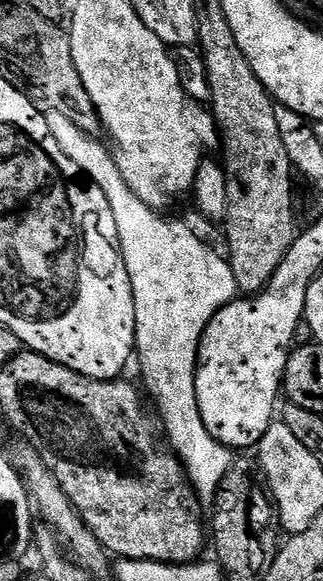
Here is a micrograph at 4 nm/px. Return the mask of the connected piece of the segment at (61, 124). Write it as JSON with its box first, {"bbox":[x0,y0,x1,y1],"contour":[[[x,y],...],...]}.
{"bbox":[46,111,237,502],"contour":[[[48,111],[46,113],[49,122],[49,130],[53,130],[53,138],[57,138],[57,146],[61,146],[61,150],[65,150],[65,154],[69,154],[69,158],[73,158],[73,162],[77,162],[77,166],[81,166],[81,170],[89,179],[97,186],[101,186],[101,190],[105,192],[105,198],[109,200],[109,206],[113,208],[113,219],[117,221],[117,234],[119,251],[123,254],[123,261],[129,270],[129,282],[133,286],[133,302],[135,303],[135,346],[134,351],[137,353],[137,364],[143,367],[143,376],[147,379],[147,388],[156,396],[155,404],[159,407],[158,415],[161,417],[162,427],[165,429],[165,440],[169,445],[170,451],[174,452],[179,458],[180,464],[187,469],[187,478],[191,481],[192,488],[195,489],[200,501],[207,502],[214,497],[215,492],[221,486],[221,482],[225,478],[225,474],[229,474],[229,470],[236,463],[236,453],[232,449],[226,448],[221,442],[217,442],[213,438],[213,434],[209,434],[209,430],[205,430],[205,422],[201,418],[201,410],[197,406],[197,386],[195,385],[195,369],[199,367],[199,343],[203,337],[203,331],[209,326],[209,322],[216,316],[221,309],[236,299],[237,289],[235,279],[233,278],[233,270],[230,263],[222,255],[218,256],[201,237],[195,236],[195,232],[187,224],[182,224],[179,220],[166,220],[166,215],[160,214],[156,209],[145,206],[145,202],[141,202],[141,198],[137,198],[137,194],[133,194],[133,190],[129,190],[129,186],[125,182],[125,178],[121,178],[121,170],[117,170],[114,155],[110,151],[107,152],[98,143],[98,139],[92,138],[87,133],[82,132],[80,128],[74,124],[69,118],[65,118],[65,114],[60,112]]]}

